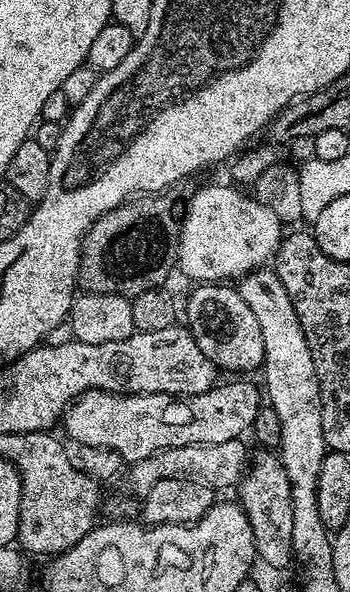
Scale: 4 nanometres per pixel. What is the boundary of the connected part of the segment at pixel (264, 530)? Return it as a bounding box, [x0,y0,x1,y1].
[236,451,294,569]

